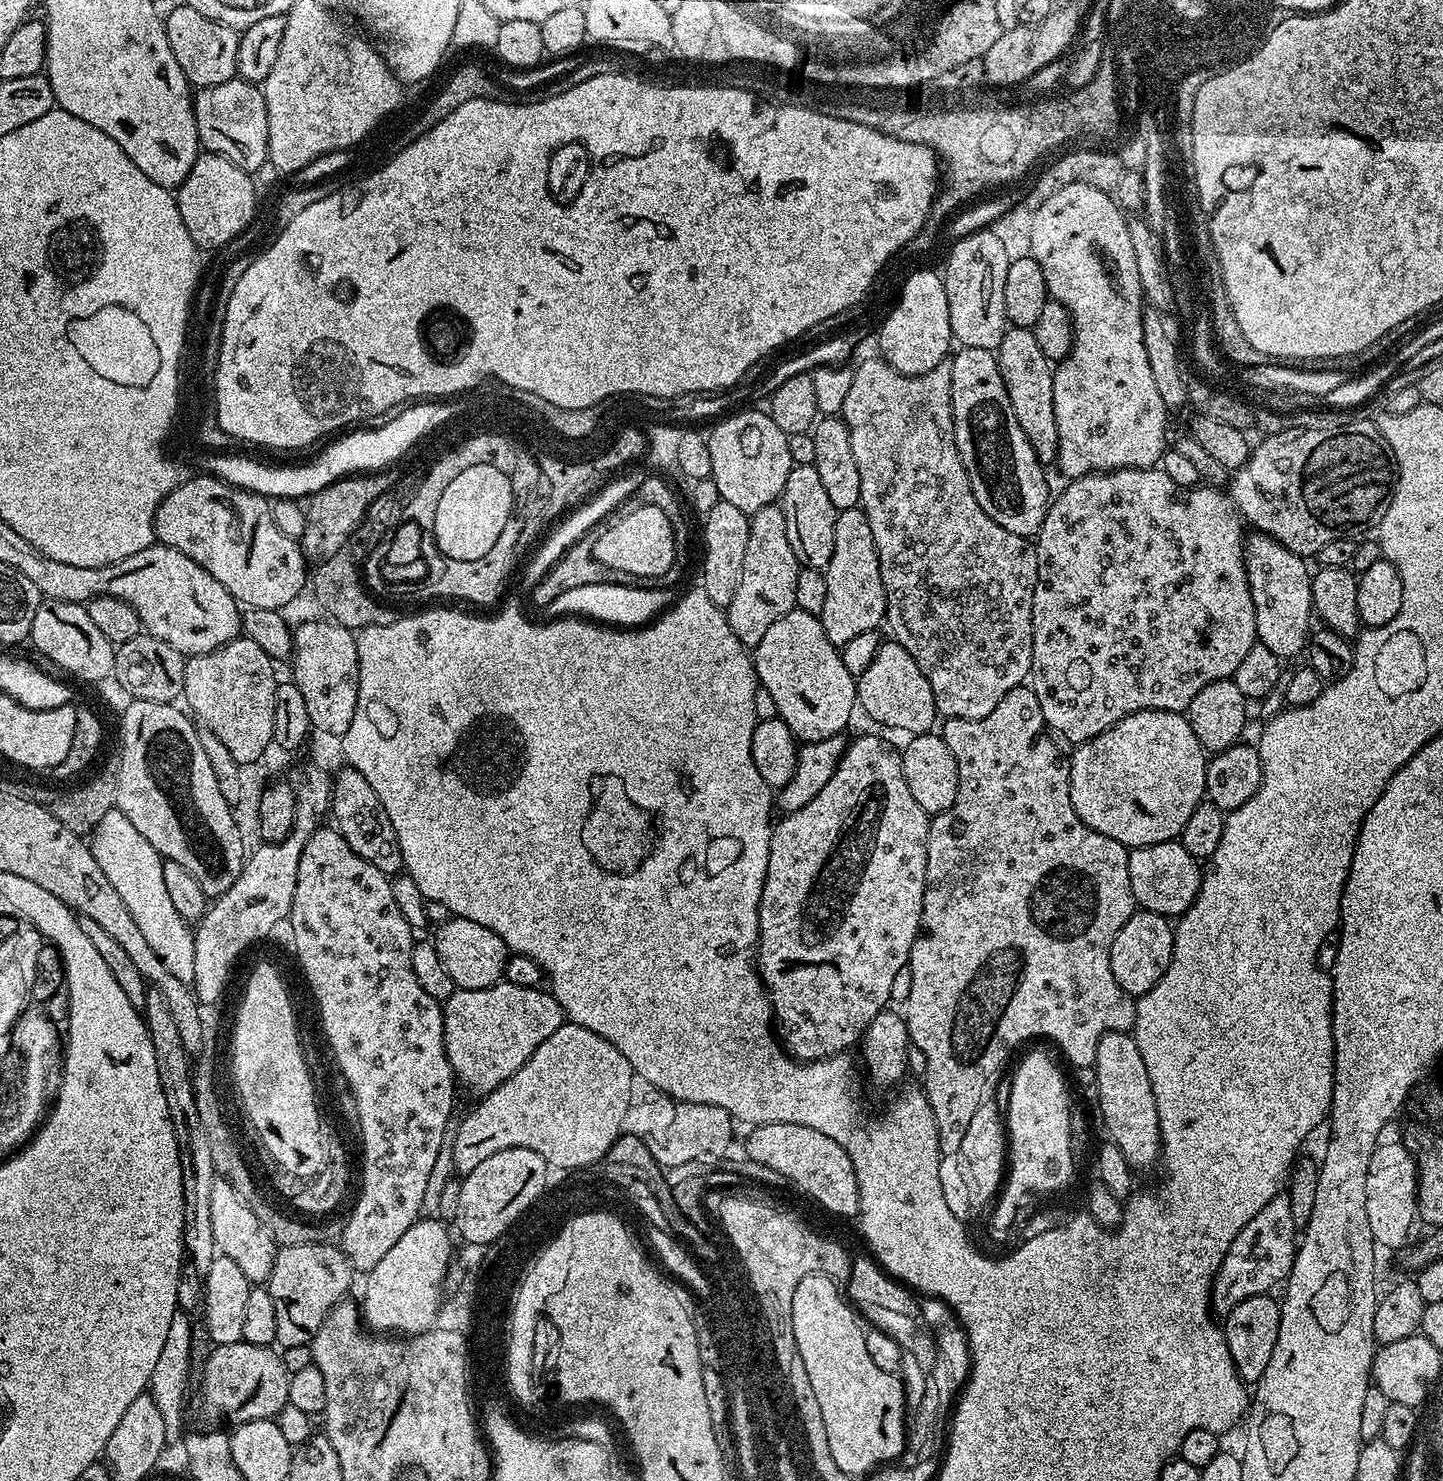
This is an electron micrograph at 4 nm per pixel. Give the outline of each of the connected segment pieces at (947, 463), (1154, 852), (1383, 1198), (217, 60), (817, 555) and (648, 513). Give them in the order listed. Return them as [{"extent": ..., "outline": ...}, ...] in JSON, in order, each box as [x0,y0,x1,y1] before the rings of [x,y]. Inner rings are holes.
[{"extent":[839,358,1038,720],"outline":[[[883,358],[875,359],[864,360],[860,365],[855,365],[852,381],[850,382],[850,390],[846,393],[846,402],[842,406],[839,415],[842,417],[844,425],[848,427],[850,450],[854,450],[854,463],[858,465],[858,479],[862,481],[862,494],[860,495],[859,507],[863,508],[866,518],[870,522],[870,530],[874,534],[874,546],[878,550],[878,562],[882,570],[882,586],[886,590],[886,628],[892,631],[889,632],[891,639],[899,642],[906,650],[906,654],[910,654],[910,658],[914,658],[914,662],[918,662],[918,670],[922,670],[922,674],[926,674],[926,682],[930,682],[930,690],[934,694],[936,711],[941,717],[950,720],[954,718],[962,718],[963,720],[986,718],[986,714],[990,714],[990,710],[994,710],[994,706],[998,706],[998,702],[1002,702],[1002,698],[1006,698],[1006,694],[1010,694],[1010,690],[1021,687],[1029,679],[1032,671],[1032,607],[1034,606],[1034,586],[1038,582],[1038,558],[1036,557],[1036,549],[1029,537],[1010,534],[1010,530],[1006,530],[1006,526],[998,526],[998,522],[994,522],[994,518],[990,518],[990,514],[986,514],[986,510],[982,510],[982,506],[978,506],[978,502],[974,498],[974,490],[970,486],[970,478],[966,474],[966,466],[962,466],[962,458],[958,454],[958,446],[954,438],[951,363],[945,362],[934,366],[934,370],[926,370],[926,374],[907,376],[891,368]]]},{"extent":[1128,839,1202,918],"outline":[[[1179,839],[1131,849],[1128,854],[1128,869],[1130,870],[1130,890],[1134,890],[1137,905],[1143,911],[1153,912],[1159,916],[1179,918],[1192,905],[1198,890],[1202,887],[1201,865],[1188,853],[1186,846],[1180,844]]]},{"extent":[1366,1119,1419,1250],"outline":[[[1395,1119],[1382,1126],[1366,1172],[1366,1214],[1370,1232],[1381,1249],[1398,1250],[1405,1246],[1411,1237],[1412,1224],[1418,1218],[1419,1173],[1399,1124]]]},{"extent":[163,2,240,90],"outline":[[[180,2],[163,17],[166,38],[170,42],[170,50],[174,50],[174,58],[178,66],[182,66],[182,74],[186,74],[189,85],[199,90],[218,86],[227,80],[237,79],[238,46],[240,32],[226,26],[222,22],[214,22],[198,10],[194,10],[187,2]]]},{"extent":[778,464,838,570],"outline":[[[793,464],[778,503],[786,518],[786,538],[790,538],[790,550],[794,550],[800,565],[821,570],[827,568],[830,554],[834,554],[834,526],[838,510],[834,502],[830,502],[816,467],[812,464]]]},{"extent":[592,504,678,576],"outline":[[[644,504],[622,522],[605,527],[600,537],[592,540],[592,553],[602,566],[614,566],[614,570],[626,570],[626,574],[657,576],[665,574],[675,562],[678,537],[671,528],[670,518],[657,505]]]}]

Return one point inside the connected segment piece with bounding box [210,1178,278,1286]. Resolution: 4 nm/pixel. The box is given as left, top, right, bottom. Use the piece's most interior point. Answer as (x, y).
(239, 1234)

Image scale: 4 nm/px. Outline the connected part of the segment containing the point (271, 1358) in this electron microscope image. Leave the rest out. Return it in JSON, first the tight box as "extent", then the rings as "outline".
{"extent":[200,1339,290,1426],"outline":[[[244,1339],[233,1344],[217,1344],[203,1357],[202,1363],[200,1412],[212,1423],[209,1425],[235,1426],[255,1420],[270,1420],[289,1404],[290,1374],[284,1365],[283,1355],[275,1347],[247,1344]]]}

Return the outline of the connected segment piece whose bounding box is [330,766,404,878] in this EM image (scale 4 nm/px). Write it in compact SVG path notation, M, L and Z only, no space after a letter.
M344 766L337 776L331 777L332 798L330 801L330 820L337 832L346 838L350 850L358 854L358 858L366 858L370 866L378 866L385 876L391 878L403 869L402 846L398 846L398 834L394 834L394 826L390 826L390 814L382 806L378 794L370 787L370 782L358 774L358 770Z

